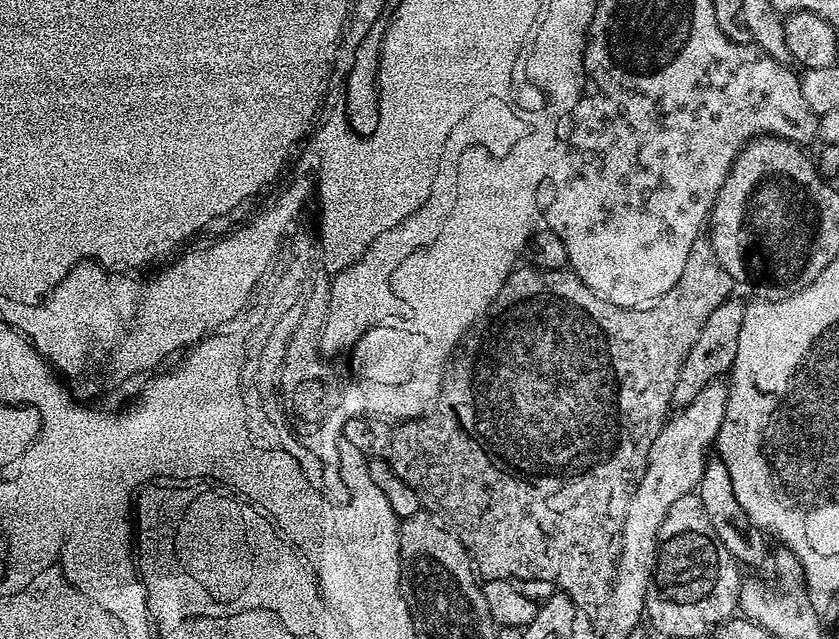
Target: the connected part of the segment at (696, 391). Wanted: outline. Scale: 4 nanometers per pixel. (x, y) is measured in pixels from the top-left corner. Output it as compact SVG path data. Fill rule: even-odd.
M729 298L706 319L702 332L690 346L690 354L686 354L686 362L682 362L682 370L678 374L678 382L674 382L673 405L684 410L687 404L692 404L708 388L711 380L720 375L731 373L732 363L738 354L738 334L742 334L742 318L744 317L745 301Z

